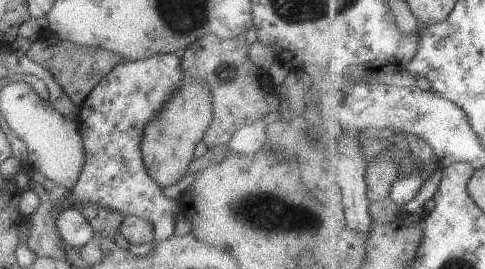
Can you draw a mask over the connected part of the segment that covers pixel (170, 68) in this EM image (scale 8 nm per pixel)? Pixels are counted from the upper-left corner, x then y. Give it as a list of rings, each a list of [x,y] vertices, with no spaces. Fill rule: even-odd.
[[[174,53],[153,55],[119,63],[112,67],[91,88],[78,106],[77,124],[85,153],[83,169],[69,190],[71,205],[62,209],[55,220],[59,240],[73,249],[81,249],[94,239],[91,224],[79,209],[82,202],[95,202],[103,209],[111,209],[122,218],[137,216],[149,221],[155,240],[164,240],[174,234],[175,215],[180,207],[177,199],[166,197],[162,189],[145,171],[140,152],[143,125],[155,119],[155,113],[181,87],[183,72]]]

